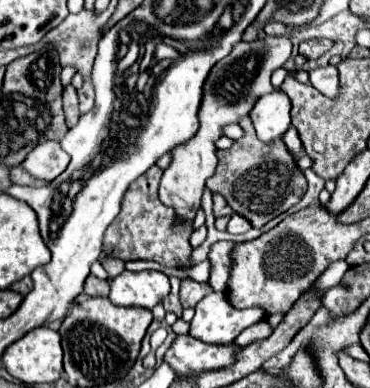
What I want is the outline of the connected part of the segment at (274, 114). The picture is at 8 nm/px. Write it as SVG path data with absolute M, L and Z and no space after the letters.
M286 67L276 69L272 73L274 91L260 97L250 113L258 139L264 143L280 139L286 133L286 129L290 127L290 99L284 97L284 93L278 91L278 87L282 85L282 81L288 75L296 75L296 73L298 73L298 69L286 69Z

